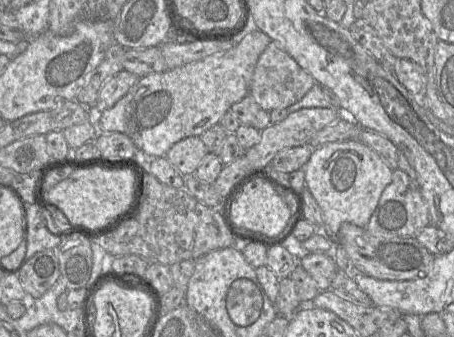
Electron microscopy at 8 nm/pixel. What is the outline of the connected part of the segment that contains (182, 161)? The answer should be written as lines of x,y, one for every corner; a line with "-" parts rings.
191,136
174,144
166,154
170,163
184,176
195,174
208,150
200,136

